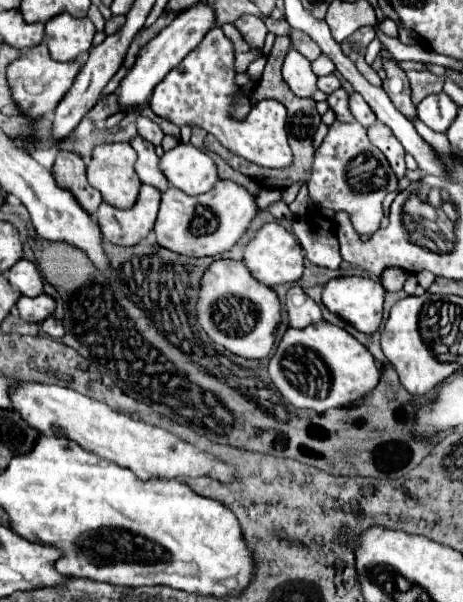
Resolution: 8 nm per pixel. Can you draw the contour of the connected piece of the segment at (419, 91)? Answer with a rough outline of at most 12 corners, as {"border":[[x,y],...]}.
{"border":[[418,70],[406,72],[412,102],[442,92],[444,80]]}

